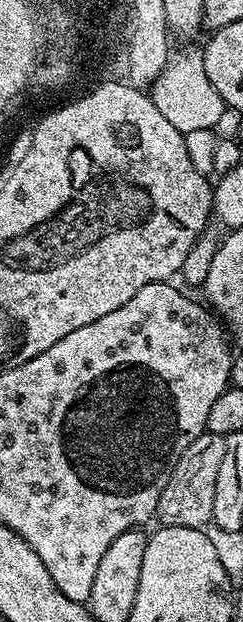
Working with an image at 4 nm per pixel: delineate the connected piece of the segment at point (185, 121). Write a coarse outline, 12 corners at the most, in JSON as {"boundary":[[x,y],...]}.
{"boundary":[[198,47],[172,51],[149,95],[182,130],[227,112]]}

